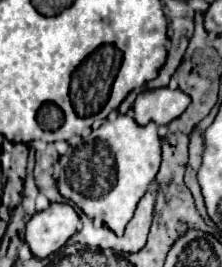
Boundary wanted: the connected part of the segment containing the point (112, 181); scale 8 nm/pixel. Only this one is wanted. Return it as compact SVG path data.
M133 111L126 114L119 114L114 121L106 121L98 129L94 129L88 137L82 139L80 145L72 149L68 155L62 173L58 177L58 191L60 195L78 205L90 219L102 219L116 235L122 235L128 221L134 215L134 209L142 195L146 193L150 181L156 177L158 167L160 167L160 137L158 137L158 127L156 123L148 123L146 127L140 127L134 121Z

